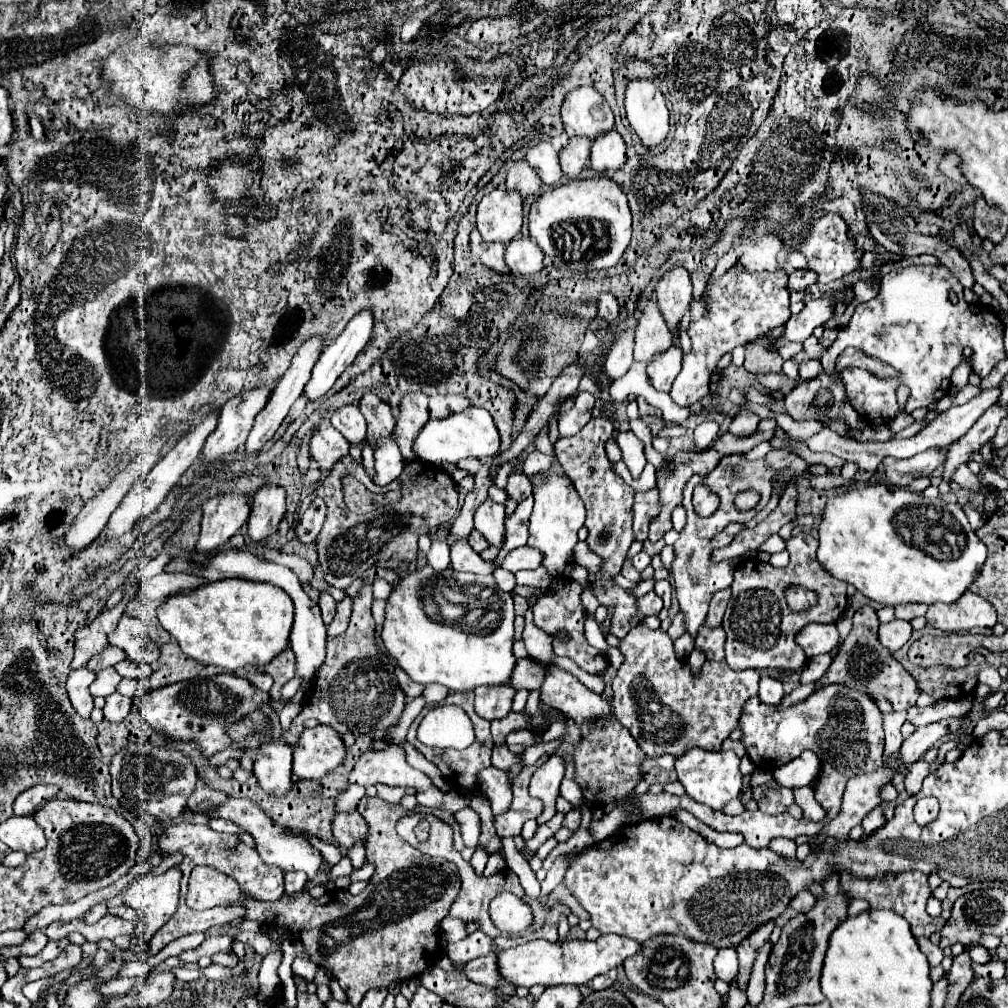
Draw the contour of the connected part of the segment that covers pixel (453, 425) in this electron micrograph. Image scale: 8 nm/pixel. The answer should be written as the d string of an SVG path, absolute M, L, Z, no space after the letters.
M470 407L462 413L452 413L446 419L430 419L416 437L414 451L420 455L422 461L432 465L458 463L460 459L468 457L492 459L496 457L496 453L500 453L500 433L496 429L496 423L492 421L492 415L486 409Z

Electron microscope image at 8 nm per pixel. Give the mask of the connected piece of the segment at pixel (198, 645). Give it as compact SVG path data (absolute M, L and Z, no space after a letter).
M222 579L188 593L172 595L160 605L158 619L188 657L234 673L242 667L268 665L288 647L294 605L288 593L270 583Z

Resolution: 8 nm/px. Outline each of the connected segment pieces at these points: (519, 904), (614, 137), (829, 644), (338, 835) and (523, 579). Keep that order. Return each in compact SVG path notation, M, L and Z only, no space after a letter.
M500 893L490 905L490 919L496 929L508 935L524 933L534 923L534 913L528 903L512 893Z
M616 131L600 135L592 141L590 169L594 169L598 175L606 175L608 171L618 171L624 165L626 165L626 143Z
M812 623L812 625L806 625L796 635L796 643L802 645L808 657L814 657L814 655L830 653L832 649L836 649L840 645L840 637L838 637L836 625Z
M358 811L340 813L334 817L334 839L344 847L352 849L354 843L364 843L364 833L368 831L368 825L364 825L364 817L358 815Z
M544 567L532 569L532 571L518 571L518 585L530 585L538 589L548 589L550 587L550 575Z

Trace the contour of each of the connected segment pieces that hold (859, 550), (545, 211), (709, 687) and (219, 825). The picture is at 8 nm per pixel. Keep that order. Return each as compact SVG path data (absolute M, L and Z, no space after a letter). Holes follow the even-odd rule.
M870 485L856 487L854 491L840 493L832 497L826 505L820 523L820 547L818 561L836 577L846 583L852 583L862 595L882 605L908 605L908 603L954 603L968 591L972 581L980 575L980 569L986 561L986 547L976 537L970 527L964 511L958 505L940 503L932 505L924 495L912 495L908 489L892 489L888 485ZM912 517L922 517L922 529L918 531L916 541L912 541Z
M608 177L564 181L564 185L546 191L532 203L528 225L530 225L530 237L538 243L544 255L550 257L554 263L560 263L560 267L566 267L574 275L596 273L596 271L616 267L626 247L630 245L630 233L632 233L632 217L628 209L628 199L622 193L622 189Z
M636 625L636 629L632 629L622 639L618 649L624 655L624 663L612 681L614 717L630 731L648 759L658 759L666 753L680 757L686 753L686 749L692 747L700 747L704 751L720 751L724 739L738 727L744 703L758 695L760 675L752 669L732 671L726 661L706 661L702 667L702 675L692 677L688 663L676 659L672 639L662 629L652 631L646 625Z
M220 818L210 821L208 825L211 829L214 829L214 831L223 832L223 833L240 835L244 832L242 828L237 826L232 821L228 821Z

